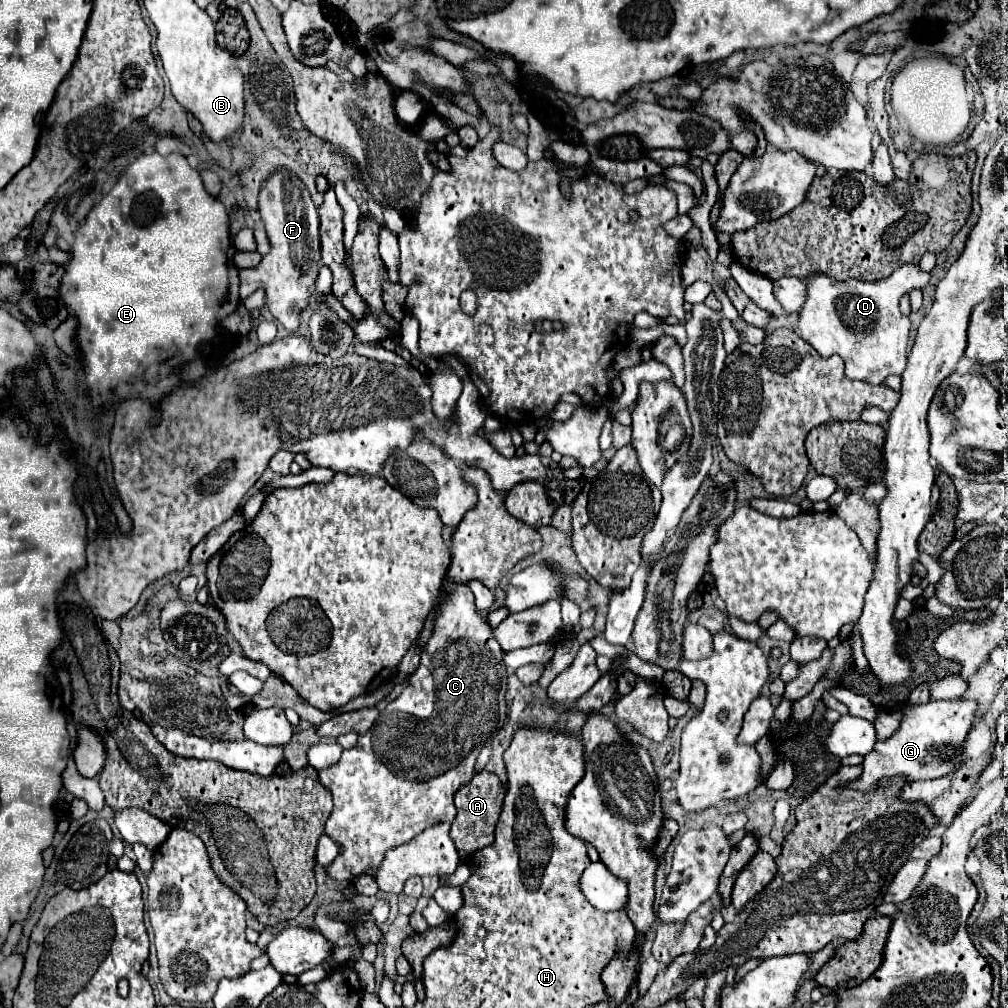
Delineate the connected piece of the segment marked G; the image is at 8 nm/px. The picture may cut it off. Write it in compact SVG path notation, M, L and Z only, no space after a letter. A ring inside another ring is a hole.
M957 699L957 701L931 701L927 705L909 703L903 711L899 729L887 741L877 741L873 751L865 755L863 773L851 787L859 791L873 789L879 779L905 775L909 781L925 781L947 777L961 765L963 743L971 731L973 717L977 713L977 701ZM949 763L949 765L945 765Z

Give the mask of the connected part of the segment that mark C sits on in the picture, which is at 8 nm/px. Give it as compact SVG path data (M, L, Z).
M453 585L447 591L447 605L435 621L433 637L423 649L421 665L403 693L381 711L371 731L359 735L355 747L343 751L339 763L319 771L319 783L333 795L333 811L325 823L325 835L341 849L325 867L329 879L353 883L361 875L375 877L389 849L411 841L433 825L455 821L457 809L453 795L471 781L479 751L507 723L505 669L503 649L495 641L489 621L477 613L473 591L467 585Z

